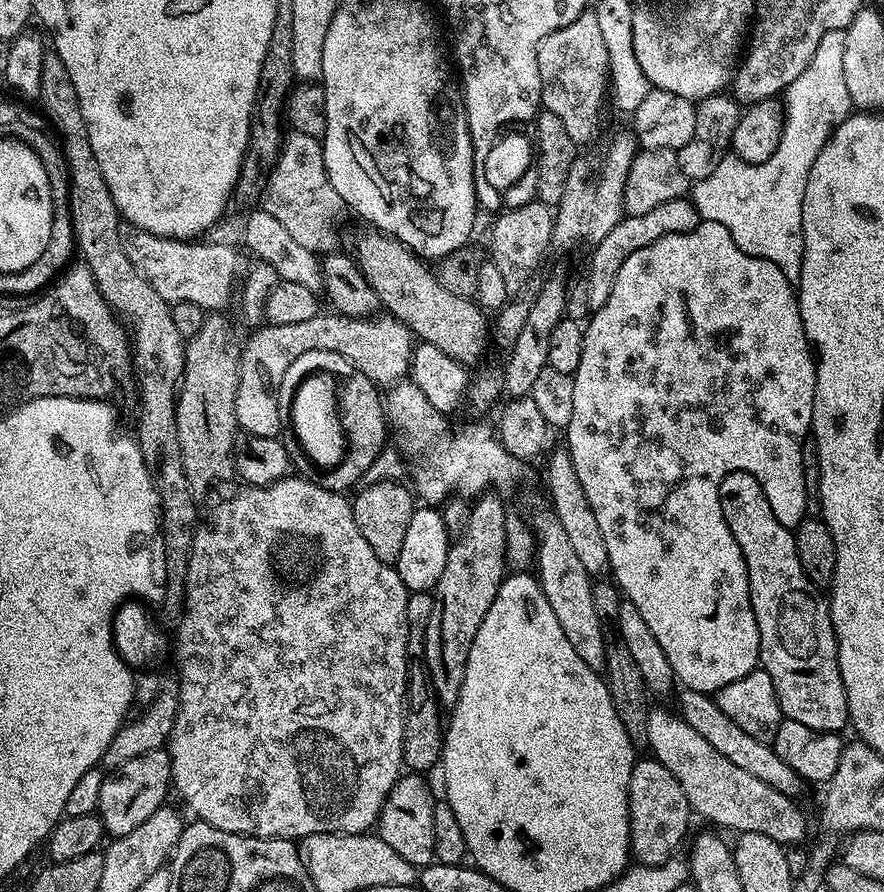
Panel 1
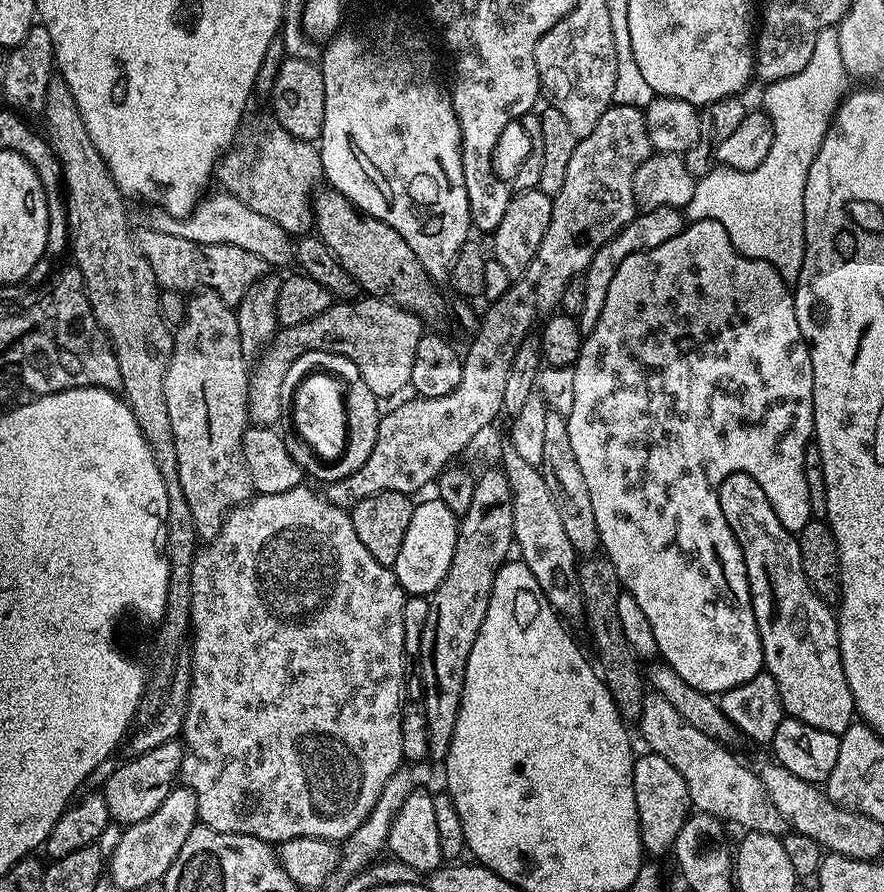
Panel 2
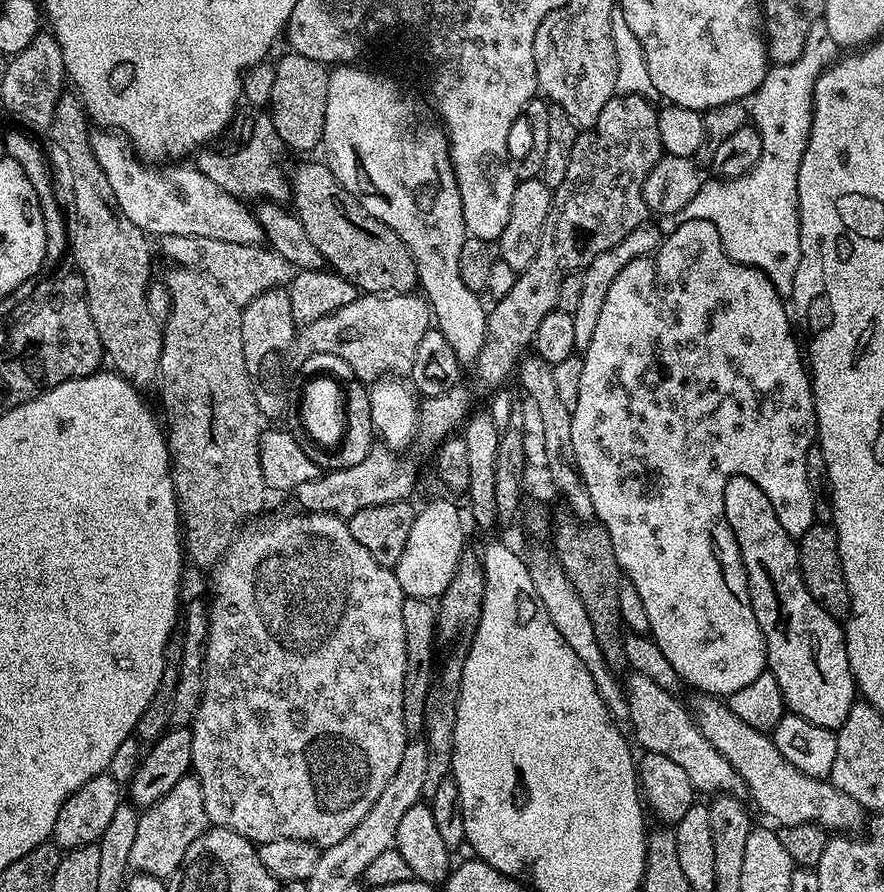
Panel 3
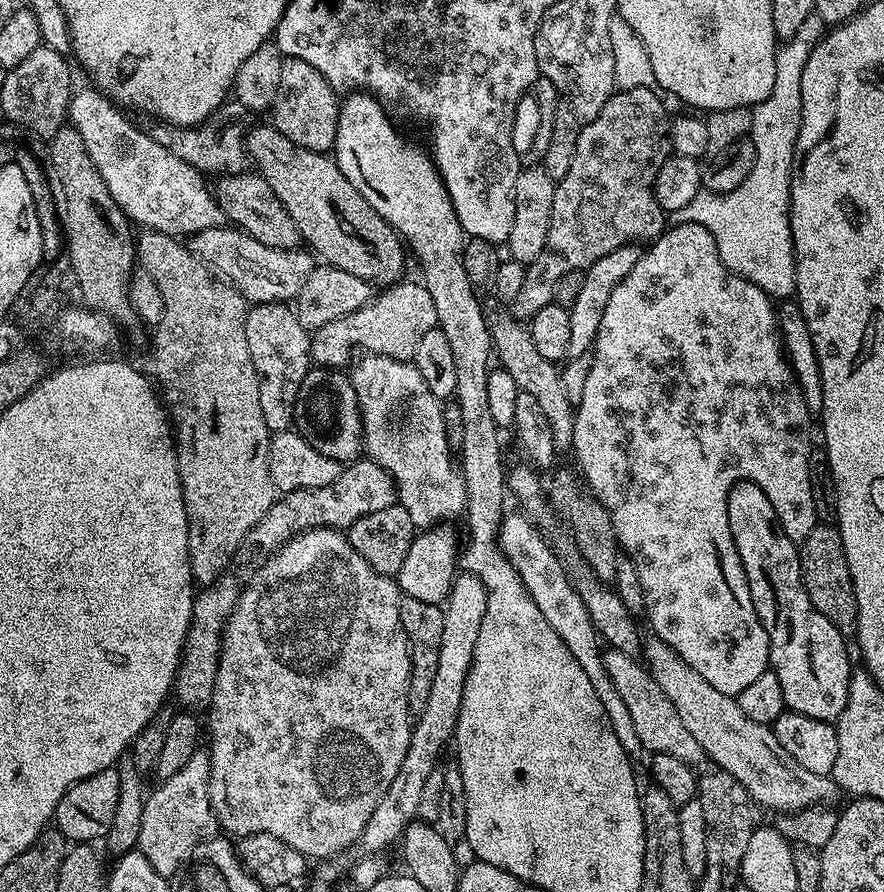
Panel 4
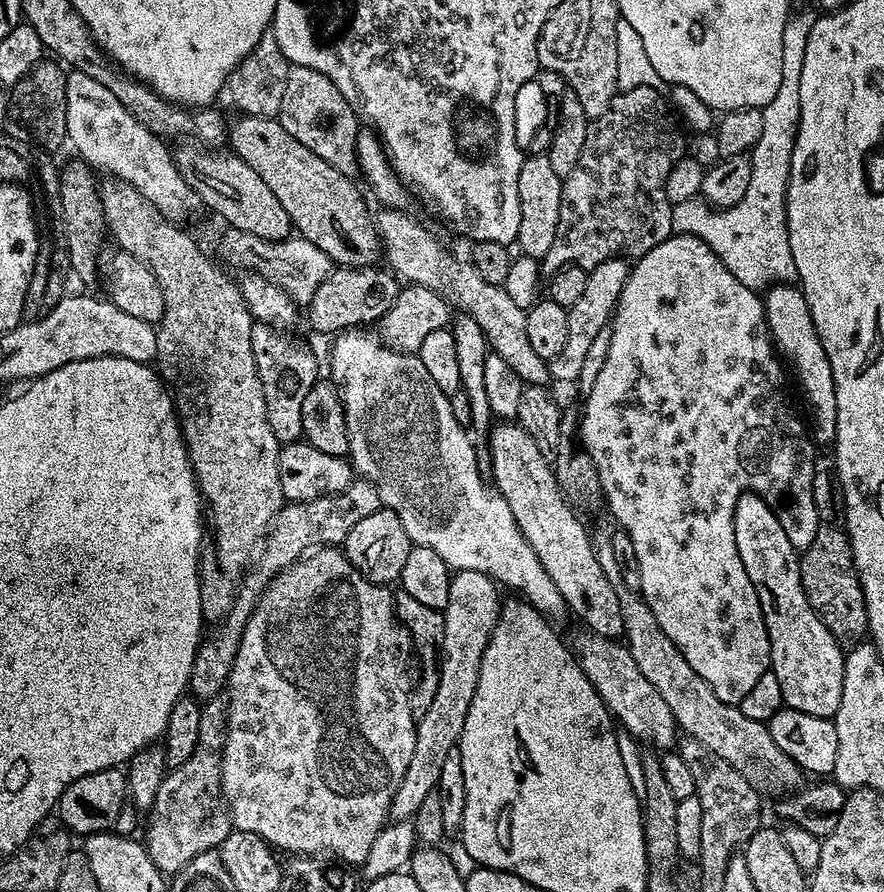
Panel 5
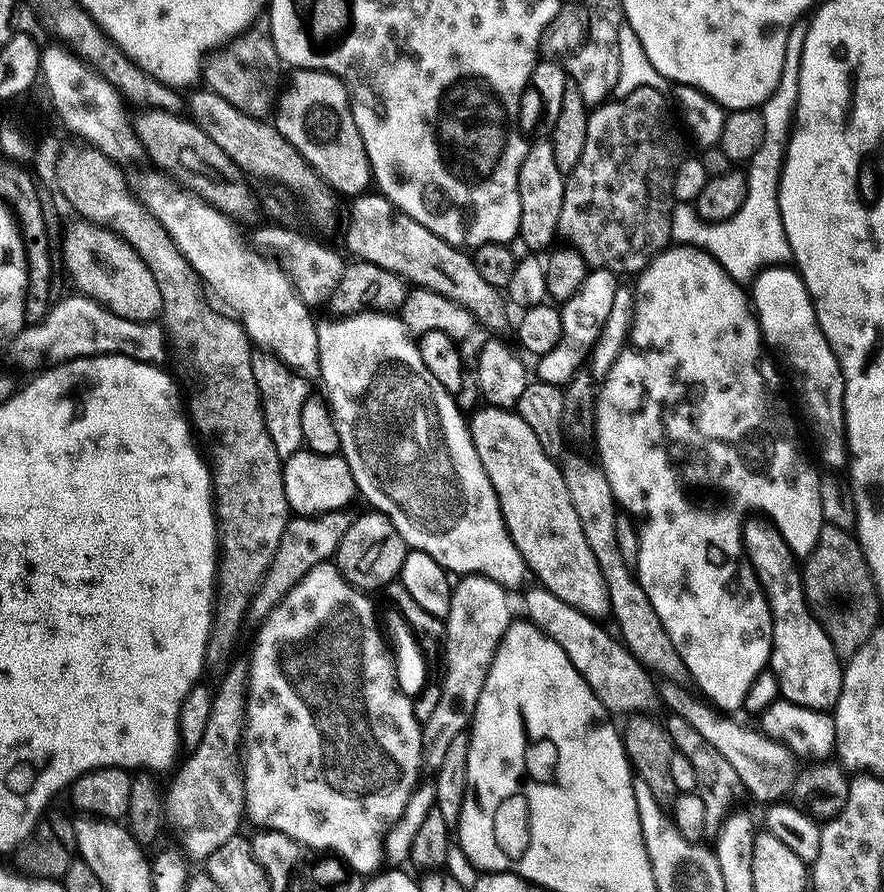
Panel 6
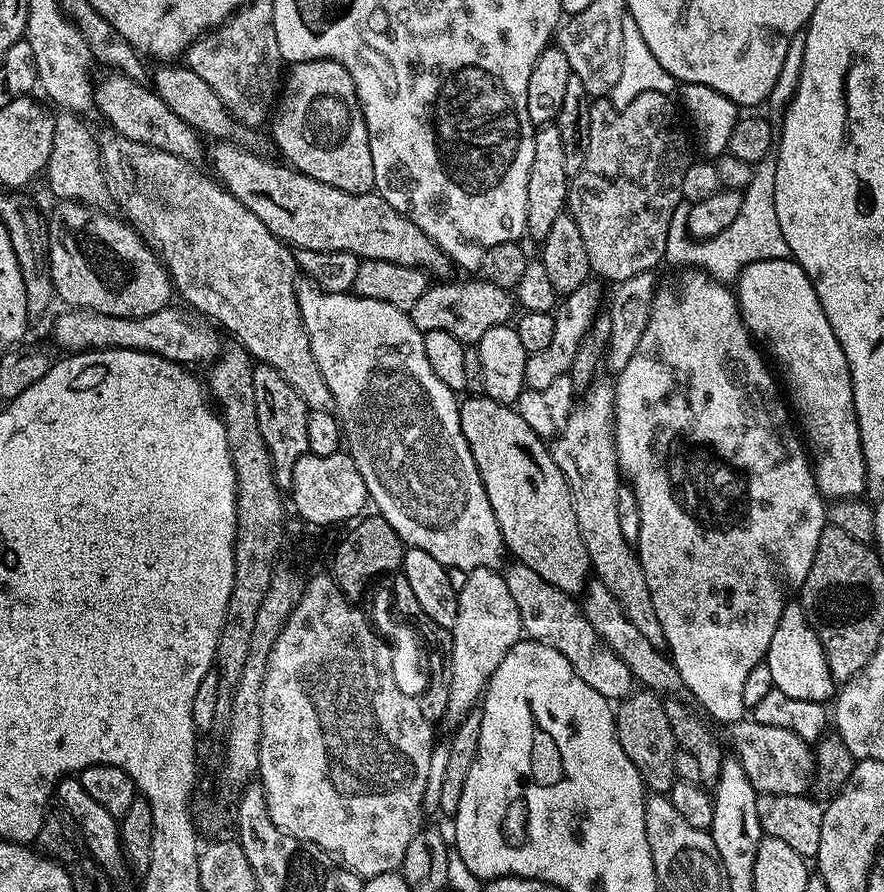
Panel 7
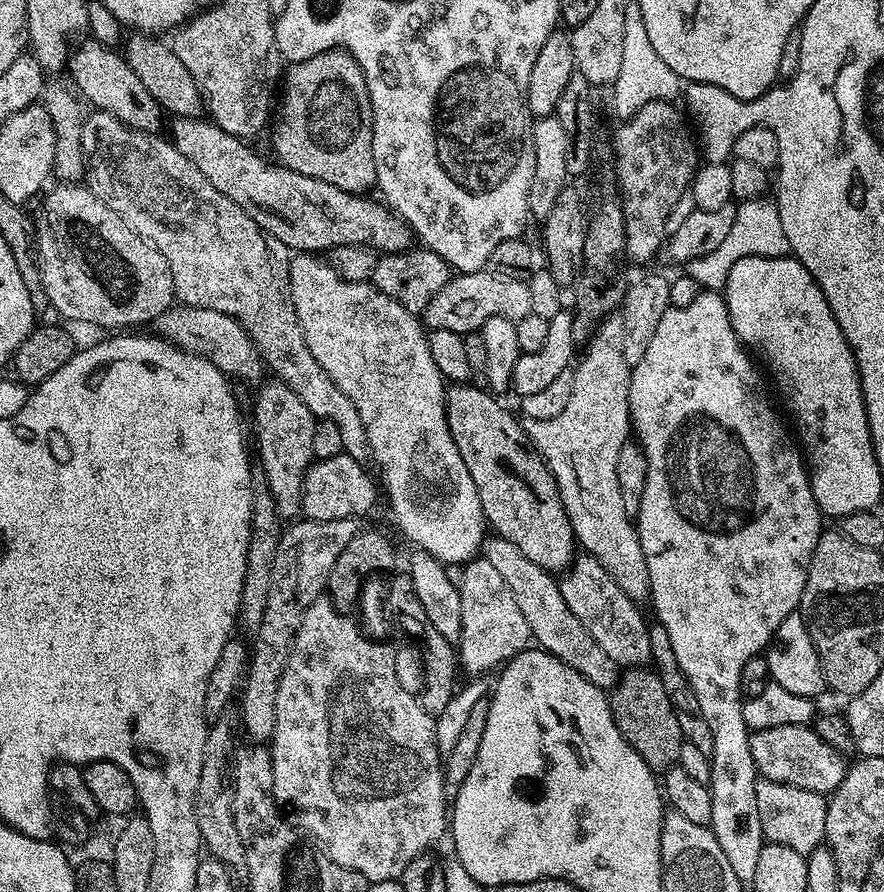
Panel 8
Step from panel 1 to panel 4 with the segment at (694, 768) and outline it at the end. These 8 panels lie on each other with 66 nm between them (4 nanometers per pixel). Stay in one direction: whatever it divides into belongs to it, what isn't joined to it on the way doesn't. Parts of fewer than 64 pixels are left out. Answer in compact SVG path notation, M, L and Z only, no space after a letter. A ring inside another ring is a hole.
M610 648L605 651L603 664L610 680L614 682L622 702L630 710L630 718L634 721L634 730L638 738L642 738L642 746L648 754L670 754L682 762L693 766L705 763L706 757L702 746L690 730L686 730L682 718L678 718L678 710L670 703L670 698L662 694L662 686L654 682L654 678L648 673L647 667L637 657L624 654L617 649Z

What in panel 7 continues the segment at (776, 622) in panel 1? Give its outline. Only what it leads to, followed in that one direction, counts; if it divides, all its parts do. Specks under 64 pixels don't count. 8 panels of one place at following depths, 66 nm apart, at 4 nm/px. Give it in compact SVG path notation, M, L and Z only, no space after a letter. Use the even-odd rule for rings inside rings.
M798 602L785 603L782 618L778 618L778 627L774 630L774 638L770 638L766 663L770 666L772 687L782 690L782 694L790 694L790 698L824 704L831 701L837 691L838 684L830 674L822 642L818 642L818 634L810 626Z

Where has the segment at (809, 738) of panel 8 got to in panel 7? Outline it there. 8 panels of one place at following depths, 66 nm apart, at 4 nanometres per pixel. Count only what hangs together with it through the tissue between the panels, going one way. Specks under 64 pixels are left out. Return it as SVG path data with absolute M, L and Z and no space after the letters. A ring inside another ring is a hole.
M751 718L739 720L731 725L732 748L735 759L739 760L742 770L746 770L746 778L750 778L750 786L759 795L794 794L805 795L808 787L814 784L816 774L816 758L814 748L809 741L798 738L790 730L782 730L782 726L762 726L762 722Z

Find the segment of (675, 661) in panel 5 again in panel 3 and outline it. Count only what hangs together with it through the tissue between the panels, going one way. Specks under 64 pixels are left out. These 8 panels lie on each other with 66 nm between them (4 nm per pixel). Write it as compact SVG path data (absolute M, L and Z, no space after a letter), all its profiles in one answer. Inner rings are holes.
M696 694L693 697L692 704L690 700L690 711L698 730L708 739L710 746L714 746L714 750L718 750L718 754L722 754L726 762L730 762L732 769L740 775L740 783L746 792L748 788L749 794L756 799L757 806L770 819L777 820L777 825L820 824L832 834L856 834L865 827L866 809L854 798L850 798L850 794L842 794L842 790L832 785L831 779L819 780L810 774L802 774L798 766L793 766L790 762L786 762L786 758L782 758L782 753L778 751L778 746L772 741L769 733L754 730L754 726L746 726L746 722L742 722L738 714L731 712L721 697L707 694Z

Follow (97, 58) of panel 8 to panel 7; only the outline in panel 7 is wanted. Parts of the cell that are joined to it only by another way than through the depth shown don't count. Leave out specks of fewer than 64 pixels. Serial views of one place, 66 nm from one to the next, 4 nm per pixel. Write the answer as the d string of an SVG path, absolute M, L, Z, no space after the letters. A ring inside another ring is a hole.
M115 70L104 75L108 76L95 81L94 104L98 112L100 108L101 114L108 119L111 131L115 135L124 136L134 142L142 142L146 146L157 148L166 154L174 154L189 162L199 161L199 156L205 155L205 145L200 145L201 133L186 122L182 122L182 118L178 118L178 114L174 114L174 110L170 110L170 106L162 102L162 98L155 90Z

